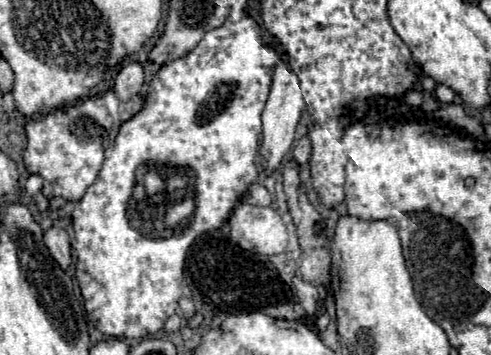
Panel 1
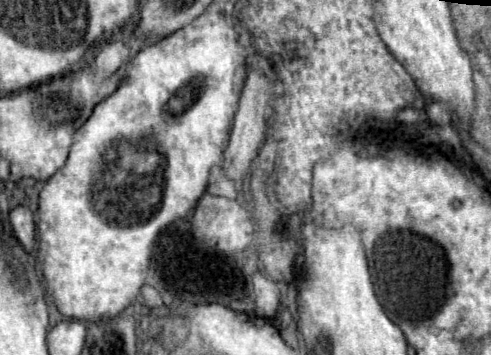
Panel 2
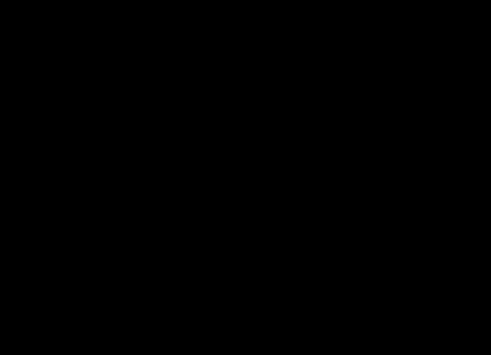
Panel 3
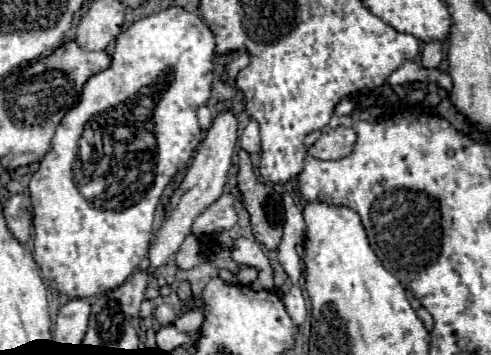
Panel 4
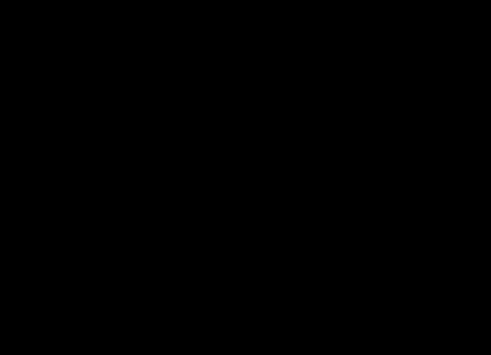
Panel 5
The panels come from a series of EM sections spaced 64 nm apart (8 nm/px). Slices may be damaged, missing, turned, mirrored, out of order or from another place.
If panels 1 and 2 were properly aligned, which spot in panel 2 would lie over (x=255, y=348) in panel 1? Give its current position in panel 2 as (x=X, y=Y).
(x=213, y=339)

